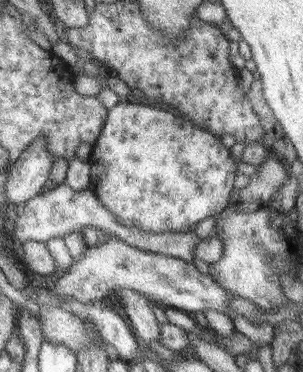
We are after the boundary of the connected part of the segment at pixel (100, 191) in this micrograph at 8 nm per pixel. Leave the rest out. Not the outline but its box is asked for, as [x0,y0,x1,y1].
[90,101,236,233]

